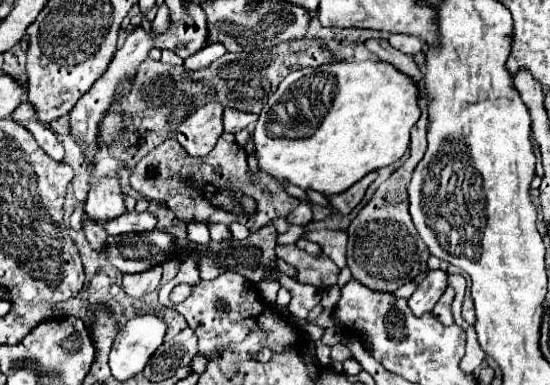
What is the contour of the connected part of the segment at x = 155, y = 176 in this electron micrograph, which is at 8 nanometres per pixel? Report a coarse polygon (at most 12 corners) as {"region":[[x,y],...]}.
{"region":[[168,137],[130,185],[182,223],[258,231],[300,203],[250,181],[246,151],[218,139],[200,165]]}

